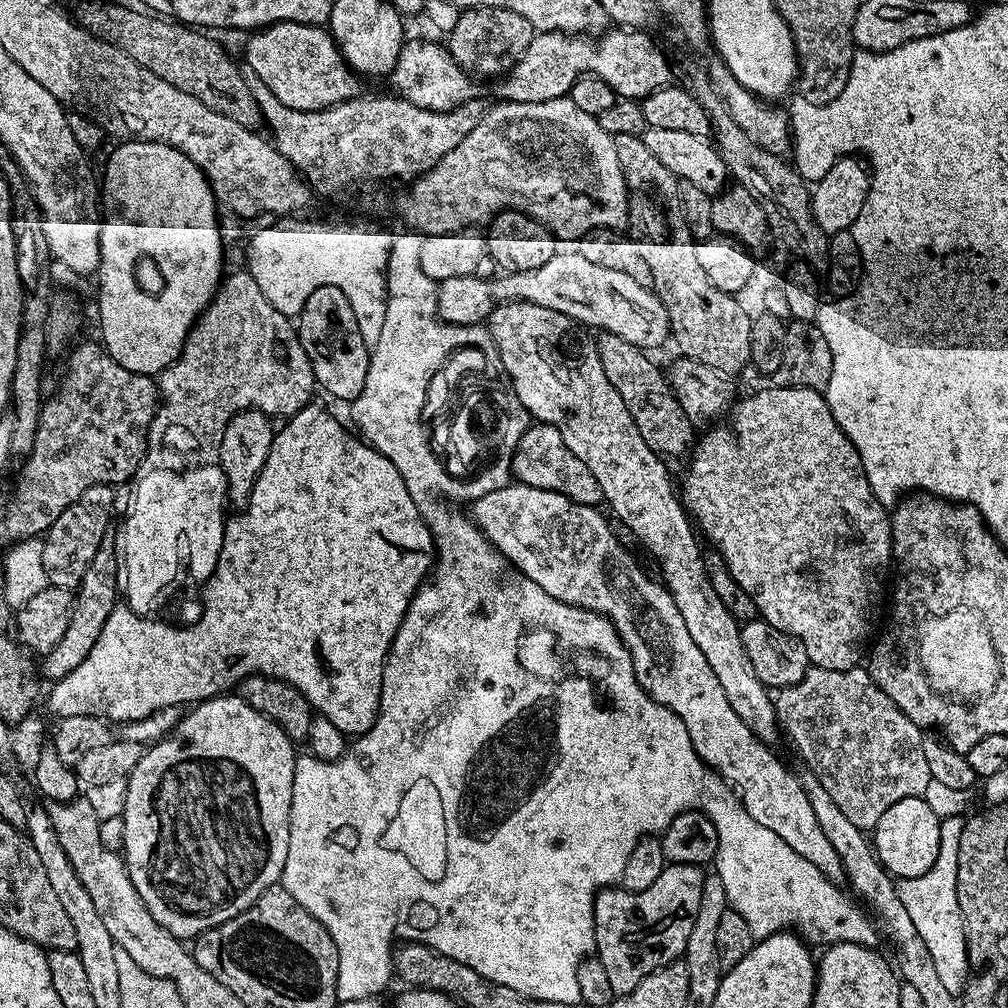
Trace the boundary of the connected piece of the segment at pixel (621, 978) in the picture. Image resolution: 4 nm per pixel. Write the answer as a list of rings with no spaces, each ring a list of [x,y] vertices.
[[[668,864],[662,874],[658,874],[658,879],[646,886],[646,890],[628,892],[622,886],[613,886],[602,888],[596,893],[592,931],[594,952],[602,966],[606,966],[606,978],[610,978],[610,986],[616,996],[630,994],[634,986],[642,982],[642,978],[683,957],[690,930],[694,930],[694,918],[698,918],[705,875],[705,869],[694,864]]]

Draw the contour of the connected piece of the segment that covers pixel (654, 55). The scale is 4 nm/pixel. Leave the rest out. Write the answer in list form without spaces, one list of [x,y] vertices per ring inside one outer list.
[[[608,30],[592,39],[567,32],[536,32],[522,58],[518,58],[515,66],[509,68],[497,83],[501,84],[496,88],[495,99],[500,102],[546,102],[559,96],[568,96],[576,78],[587,74],[606,82],[606,86],[610,86],[617,97],[639,102],[654,90],[669,87],[674,80],[674,72],[672,76],[667,58],[660,53],[659,46],[648,34],[644,30]]]

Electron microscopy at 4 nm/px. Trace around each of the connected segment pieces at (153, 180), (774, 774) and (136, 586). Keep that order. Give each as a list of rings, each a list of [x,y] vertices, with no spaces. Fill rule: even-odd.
[[[125,140],[117,143],[117,148],[108,156],[104,172],[108,177],[102,180],[102,219],[100,222],[100,336],[104,347],[126,370],[134,370],[143,376],[155,377],[169,368],[180,356],[184,340],[196,325],[196,320],[204,313],[208,303],[216,294],[226,272],[226,241],[220,231],[218,201],[211,185],[204,177],[203,170],[189,156],[182,154],[174,146],[160,140]]]
[[[510,482],[504,488],[498,490],[490,490],[490,494],[482,494],[477,500],[471,501],[470,519],[477,528],[483,532],[484,537],[490,541],[493,546],[499,549],[506,559],[509,560],[512,567],[517,572],[530,578],[538,586],[542,586],[542,590],[546,590],[546,594],[550,594],[556,600],[560,600],[563,604],[570,605],[571,608],[584,608],[587,612],[594,612],[597,616],[607,618],[612,627],[620,636],[620,643],[627,648],[632,665],[634,666],[634,674],[637,682],[640,683],[648,695],[654,697],[662,706],[669,708],[675,716],[682,718],[682,722],[686,726],[686,730],[692,739],[692,745],[696,753],[700,755],[701,760],[708,765],[714,772],[719,772],[724,783],[731,786],[738,793],[738,799],[744,805],[745,810],[750,814],[750,818],[754,818],[758,822],[758,826],[766,826],[766,830],[774,830],[774,834],[778,834],[778,838],[782,838],[782,842],[786,842],[786,846],[790,846],[790,850],[794,850],[794,854],[798,854],[802,858],[806,858],[806,862],[810,862],[810,866],[818,866],[818,870],[822,870],[825,878],[831,884],[840,886],[845,883],[846,877],[844,867],[838,858],[838,850],[834,850],[834,846],[830,846],[830,842],[826,838],[826,834],[822,834],[822,826],[818,826],[818,818],[814,818],[814,806],[810,806],[810,798],[804,793],[804,788],[800,784],[800,776],[797,773],[792,773],[778,757],[772,753],[773,749],[769,745],[764,744],[750,730],[750,726],[746,726],[746,722],[742,722],[742,718],[738,718],[738,714],[734,714],[734,710],[730,706],[730,702],[726,699],[726,693],[722,691],[721,684],[718,683],[718,677],[714,675],[714,670],[710,670],[710,662],[706,662],[705,656],[702,655],[702,650],[698,650],[698,646],[694,646],[694,638],[690,638],[690,630],[686,630],[686,622],[682,622],[682,614],[678,614],[678,606],[674,606],[674,598],[669,594],[667,587],[663,583],[651,580],[650,577],[644,576],[642,569],[636,565],[636,560],[630,553],[624,549],[622,541],[616,537],[614,529],[608,525],[609,517],[599,511],[599,507],[591,504],[579,504],[570,498],[566,498],[566,494],[558,494],[554,490],[538,490],[534,486],[526,486],[519,482]]]
[[[206,462],[200,468],[194,468],[184,473],[174,470],[145,471],[134,487],[133,502],[124,522],[124,534],[120,536],[120,552],[122,555],[122,582],[126,584],[127,607],[140,615],[147,615],[148,609],[156,600],[158,594],[171,584],[178,572],[178,564],[182,562],[182,541],[186,536],[197,537],[196,568],[198,582],[208,580],[217,568],[218,558],[225,551],[225,530],[227,528],[224,508],[227,507],[229,482],[225,472],[217,463]]]

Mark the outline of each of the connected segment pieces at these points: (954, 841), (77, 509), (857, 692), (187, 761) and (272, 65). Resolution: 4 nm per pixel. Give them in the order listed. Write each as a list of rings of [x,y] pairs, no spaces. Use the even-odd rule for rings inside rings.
[[[945,816],[940,821],[940,845],[938,858],[930,870],[921,876],[911,876],[905,880],[896,880],[896,893],[902,898],[902,906],[910,914],[910,919],[918,929],[922,942],[926,942],[926,950],[930,950],[930,958],[950,994],[959,997],[964,990],[964,982],[968,979],[968,955],[966,954],[966,938],[962,914],[958,910],[958,842],[962,838],[965,817]]]
[[[110,484],[90,486],[73,504],[66,506],[54,526],[44,533],[42,550],[42,570],[46,570],[49,585],[54,588],[79,588],[82,574],[86,574],[90,562],[94,562],[94,553],[102,546],[102,538],[110,530],[112,508],[117,507],[117,489]]]
[[[815,666],[809,667],[802,682],[781,688],[775,693],[774,703],[779,727],[783,731],[784,728],[788,731],[793,746],[800,751],[800,756],[804,759],[805,765],[803,767],[816,775],[818,782],[822,782],[826,794],[830,794],[834,806],[838,806],[838,810],[842,810],[842,814],[846,814],[846,818],[850,818],[850,822],[854,822],[854,826],[858,826],[861,830],[875,829],[878,818],[882,818],[882,814],[886,814],[886,810],[890,810],[890,806],[894,806],[894,802],[902,802],[902,798],[923,796],[926,786],[934,779],[934,768],[931,763],[928,765],[928,752],[924,749],[925,733],[917,724],[910,722],[910,718],[906,718],[906,714],[902,714],[899,703],[889,696],[885,689],[877,686],[873,673],[869,669],[867,672],[864,666],[857,666],[850,670],[826,670]]]
[[[221,694],[197,703],[174,729],[174,734],[153,743],[127,776],[126,802],[122,815],[124,864],[128,868],[130,880],[134,882],[134,888],[138,890],[142,902],[146,902],[146,910],[150,910],[150,914],[154,914],[154,920],[162,926],[166,926],[166,930],[170,930],[170,934],[181,938],[201,936],[206,930],[245,912],[264,891],[273,887],[283,877],[286,854],[290,846],[292,783],[298,755],[297,749],[292,748],[295,748],[294,741],[270,717],[252,709],[239,695]]]
[[[282,22],[253,31],[249,36],[252,37],[244,48],[244,56],[252,67],[251,75],[261,80],[282,106],[313,112],[345,104],[361,95],[361,77],[344,61],[327,27]]]

